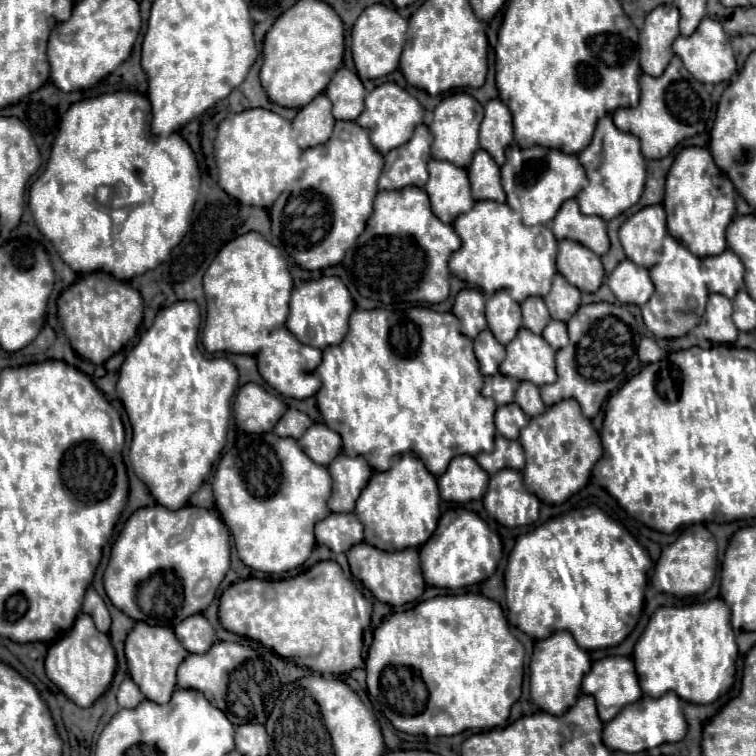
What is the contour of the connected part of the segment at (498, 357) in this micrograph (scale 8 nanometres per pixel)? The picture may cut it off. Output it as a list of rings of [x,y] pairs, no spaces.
[[[485,330],[475,338],[475,356],[479,362],[481,374],[491,376],[499,372],[499,364],[505,358],[505,346],[495,340],[493,332]]]

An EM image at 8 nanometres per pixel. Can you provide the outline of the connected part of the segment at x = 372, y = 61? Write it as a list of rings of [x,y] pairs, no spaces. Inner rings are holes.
[[[385,4],[367,6],[353,24],[351,30],[351,52],[359,78],[381,78],[399,66],[399,56],[403,50],[403,36],[407,32],[407,20]]]

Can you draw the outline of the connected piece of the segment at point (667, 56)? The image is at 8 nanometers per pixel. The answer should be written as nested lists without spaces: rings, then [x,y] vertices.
[[[673,4],[657,6],[645,16],[639,32],[641,70],[649,76],[661,76],[673,58],[671,44],[679,36],[679,10]]]

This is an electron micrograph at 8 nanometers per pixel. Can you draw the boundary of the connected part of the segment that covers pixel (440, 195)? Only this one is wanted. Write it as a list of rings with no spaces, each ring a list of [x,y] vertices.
[[[429,160],[427,164],[429,180],[425,184],[425,192],[429,194],[433,214],[451,224],[459,214],[467,212],[475,200],[471,196],[467,170],[457,168],[445,160]]]

